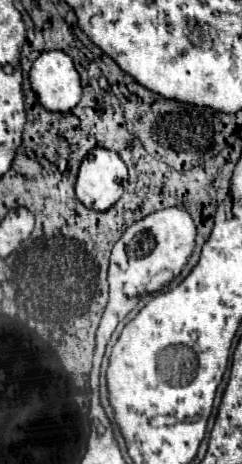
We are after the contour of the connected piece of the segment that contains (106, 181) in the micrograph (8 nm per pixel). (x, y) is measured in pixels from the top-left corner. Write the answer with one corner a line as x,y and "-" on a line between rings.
92,148
76,176
76,198
92,210
108,210
124,192
128,178
122,158
106,148

